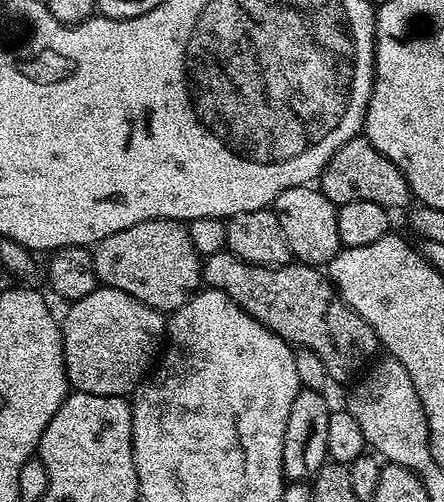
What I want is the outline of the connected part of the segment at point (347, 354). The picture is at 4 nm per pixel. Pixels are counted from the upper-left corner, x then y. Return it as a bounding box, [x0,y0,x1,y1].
[201,251,379,382]

